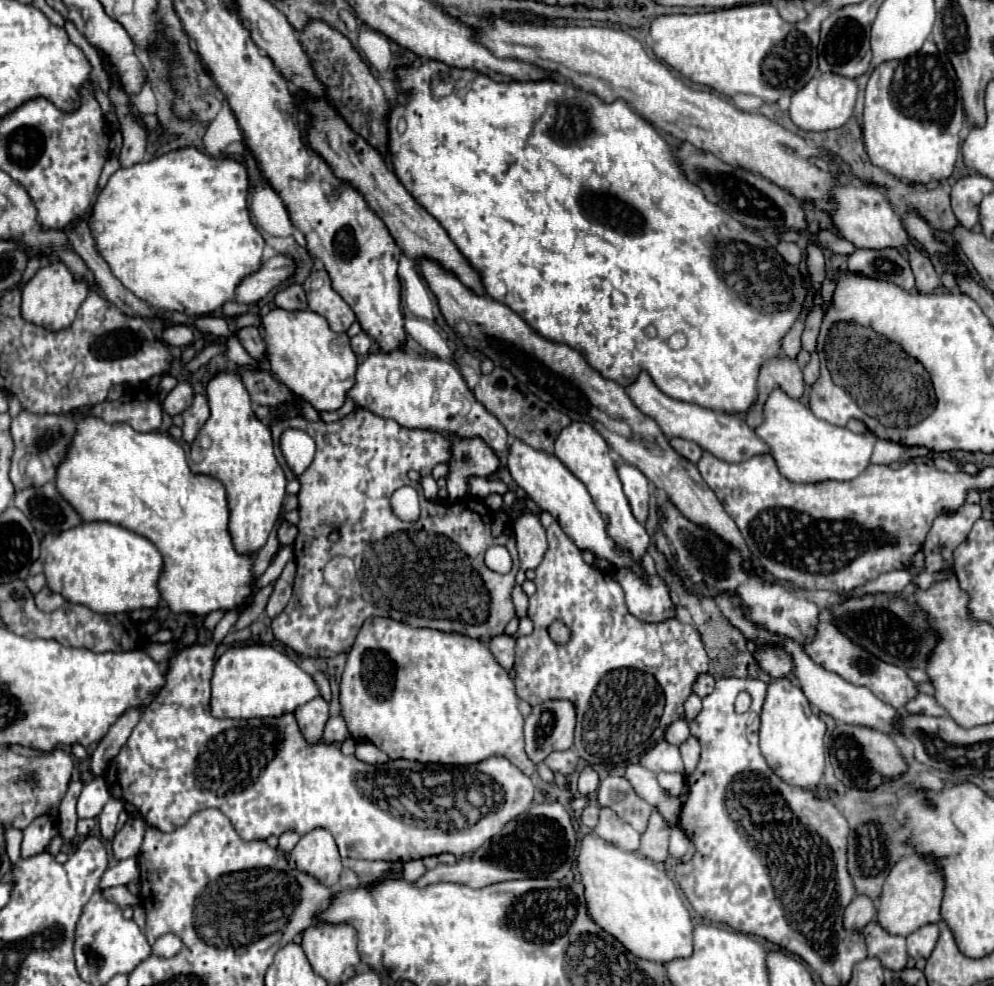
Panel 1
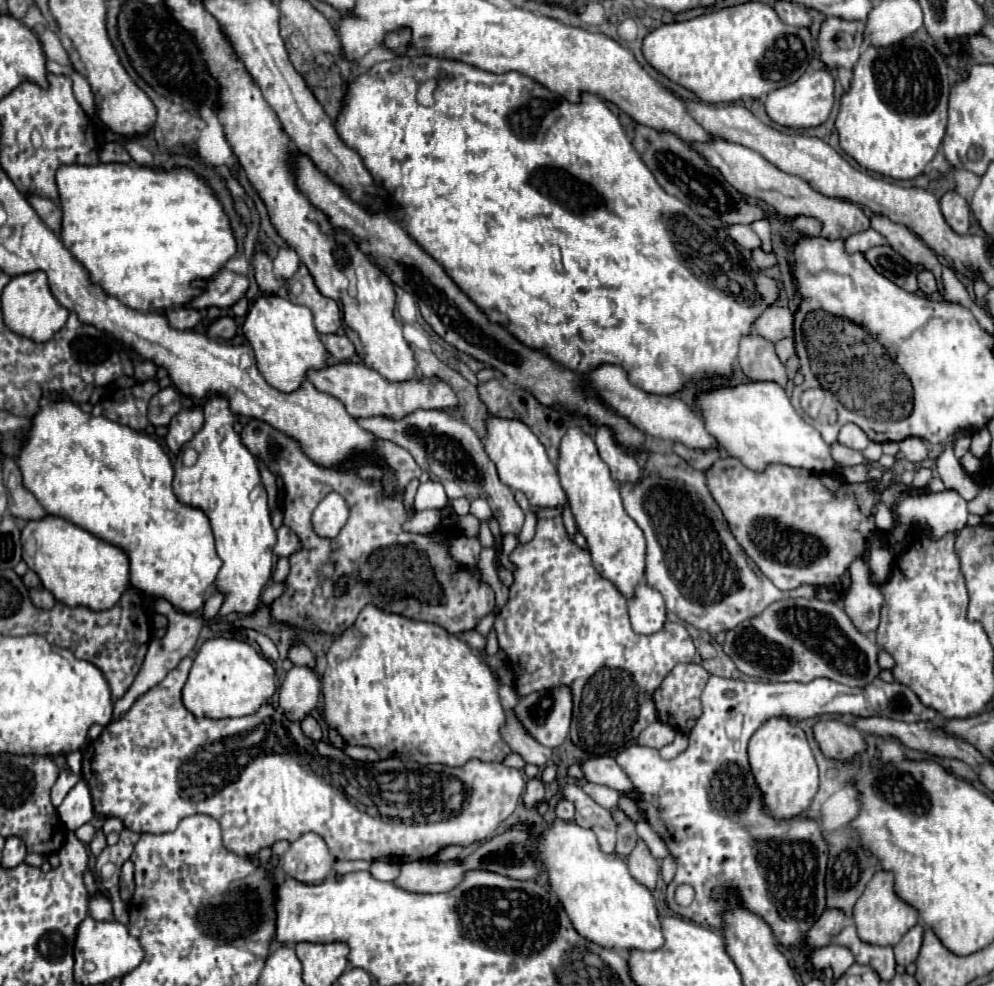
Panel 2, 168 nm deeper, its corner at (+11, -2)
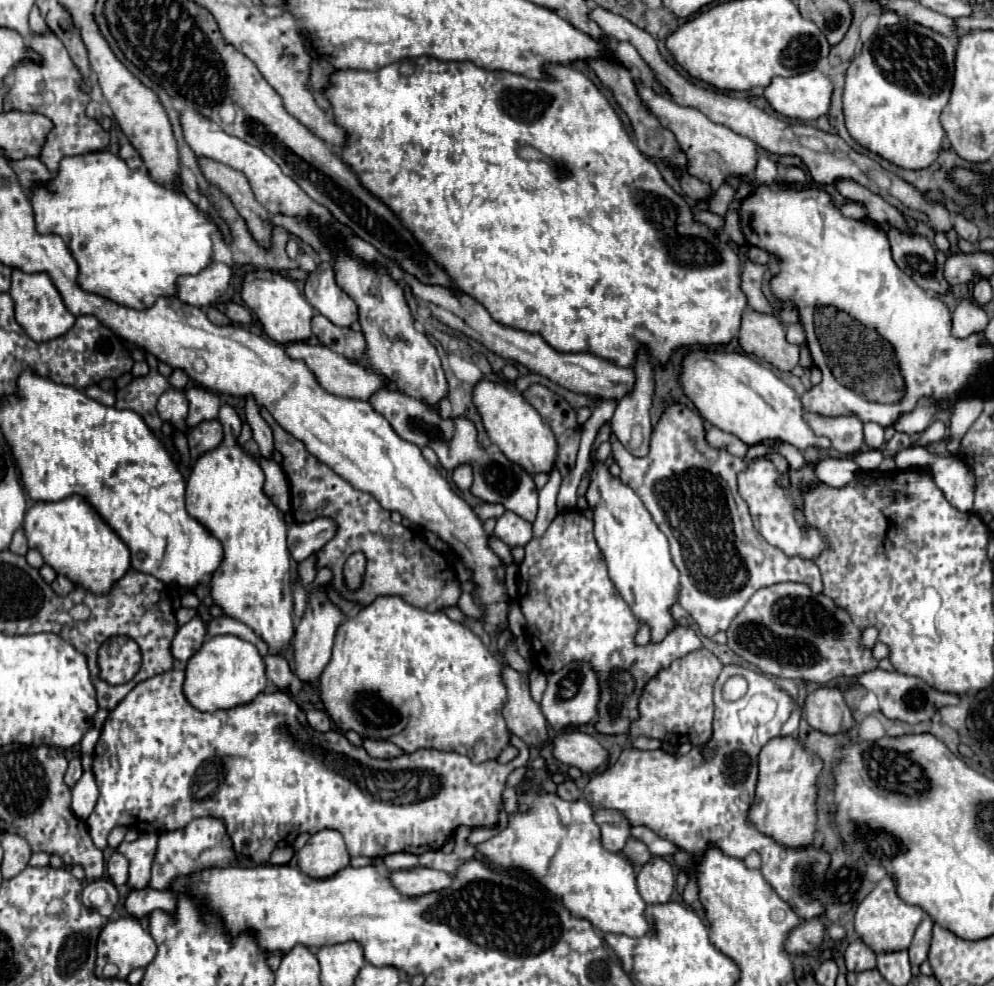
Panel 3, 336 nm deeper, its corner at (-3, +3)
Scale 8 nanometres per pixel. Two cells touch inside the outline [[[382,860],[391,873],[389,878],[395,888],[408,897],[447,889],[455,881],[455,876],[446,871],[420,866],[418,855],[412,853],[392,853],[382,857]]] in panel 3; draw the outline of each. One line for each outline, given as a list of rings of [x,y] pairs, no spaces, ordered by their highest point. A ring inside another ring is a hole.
[[[406,852],[392,853],[382,857],[383,865],[387,867],[389,873],[395,873],[399,870],[414,869],[420,866],[418,863],[418,855]]]
[[[422,866],[396,871],[389,878],[394,882],[395,888],[408,897],[447,889],[455,881],[455,876],[446,871]]]

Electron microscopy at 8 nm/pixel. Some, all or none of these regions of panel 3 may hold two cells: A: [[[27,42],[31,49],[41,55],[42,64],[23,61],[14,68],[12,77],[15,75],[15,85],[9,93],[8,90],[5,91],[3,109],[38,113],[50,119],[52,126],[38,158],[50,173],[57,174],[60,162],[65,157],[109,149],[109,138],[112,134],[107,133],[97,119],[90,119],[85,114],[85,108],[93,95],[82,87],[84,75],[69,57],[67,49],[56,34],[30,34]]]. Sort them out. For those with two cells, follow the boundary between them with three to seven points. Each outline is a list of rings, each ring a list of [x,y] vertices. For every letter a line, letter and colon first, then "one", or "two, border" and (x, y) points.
A: one

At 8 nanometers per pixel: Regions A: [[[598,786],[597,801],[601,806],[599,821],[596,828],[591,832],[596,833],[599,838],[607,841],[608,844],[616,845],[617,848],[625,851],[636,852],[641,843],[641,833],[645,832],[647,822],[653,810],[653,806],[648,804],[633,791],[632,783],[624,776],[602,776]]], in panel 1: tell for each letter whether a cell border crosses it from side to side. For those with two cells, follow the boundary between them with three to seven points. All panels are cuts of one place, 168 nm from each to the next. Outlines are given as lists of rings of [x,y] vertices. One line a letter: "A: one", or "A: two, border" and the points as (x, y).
A: two, border (601, 807), (609, 807), (640, 833)

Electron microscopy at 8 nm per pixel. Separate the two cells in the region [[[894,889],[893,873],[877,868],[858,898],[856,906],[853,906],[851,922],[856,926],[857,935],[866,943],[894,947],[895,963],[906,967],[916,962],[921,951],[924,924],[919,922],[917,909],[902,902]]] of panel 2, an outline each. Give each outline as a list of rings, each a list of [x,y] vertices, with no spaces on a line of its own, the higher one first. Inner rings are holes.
[[[877,868],[868,886],[863,889],[863,894],[858,898],[856,906],[853,906],[851,922],[856,926],[857,935],[866,943],[895,947],[903,935],[919,922],[917,909],[902,902],[894,889],[893,873]]]
[[[918,922],[903,935],[901,941],[894,947],[896,964],[906,967],[908,964],[916,962],[917,955],[921,951],[923,933],[924,924]]]

